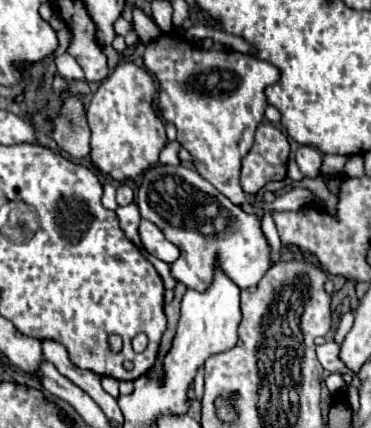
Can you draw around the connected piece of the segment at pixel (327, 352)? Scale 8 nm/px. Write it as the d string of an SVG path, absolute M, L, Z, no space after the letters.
M327 341L327 343L319 345L317 347L317 357L319 357L319 361L321 361L325 371L329 371L329 373L341 373L341 375L345 373L345 365L339 359L339 345L337 343Z

